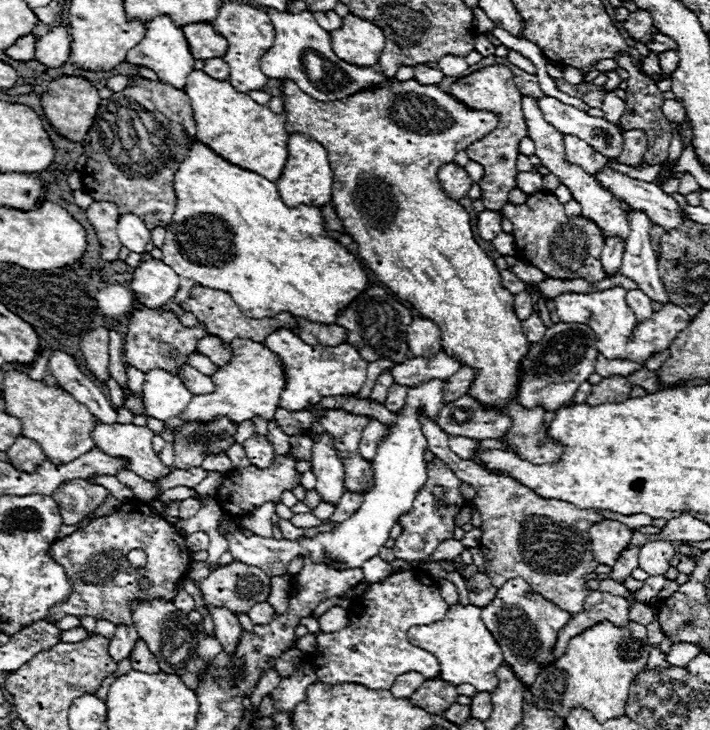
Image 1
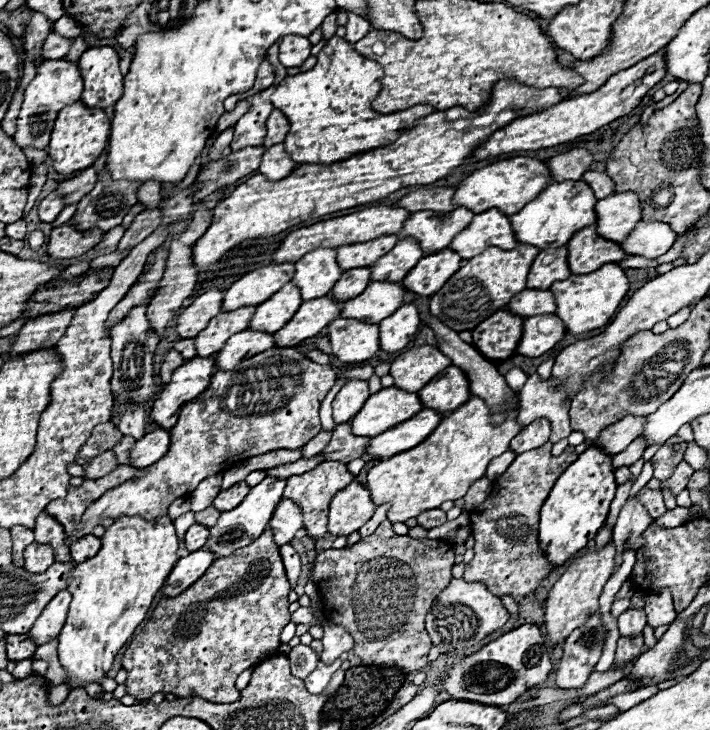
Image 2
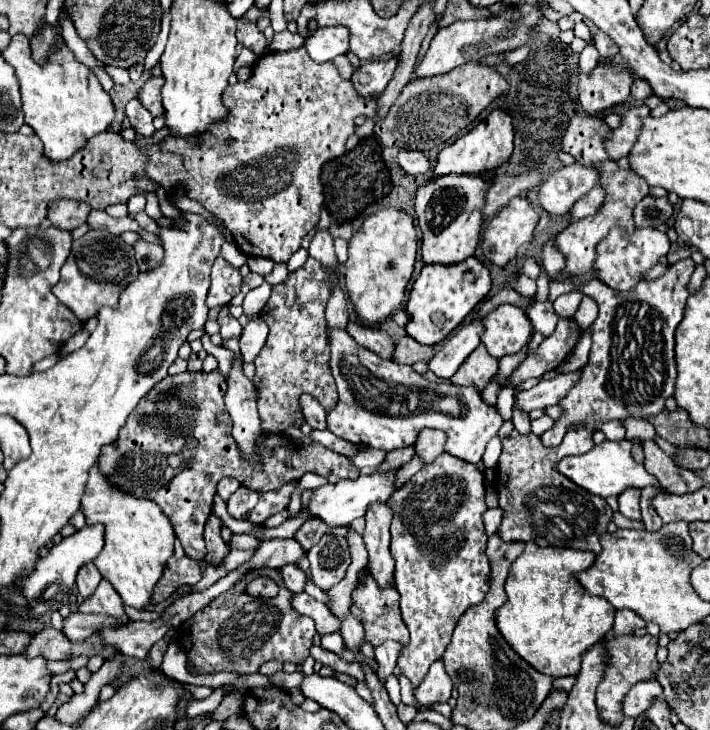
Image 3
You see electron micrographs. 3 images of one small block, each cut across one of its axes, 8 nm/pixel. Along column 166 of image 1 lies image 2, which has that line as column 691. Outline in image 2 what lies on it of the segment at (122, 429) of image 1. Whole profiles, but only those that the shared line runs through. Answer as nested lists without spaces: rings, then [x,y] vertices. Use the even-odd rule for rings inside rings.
[[[680,462],[680,466],[676,466],[676,470],[672,472],[672,476],[666,480],[666,482],[662,482],[660,484],[660,488],[662,490],[670,490],[674,496],[678,496],[684,488],[686,488],[686,484],[688,484],[688,478],[692,476],[692,466],[690,464],[686,464],[686,462]]]

